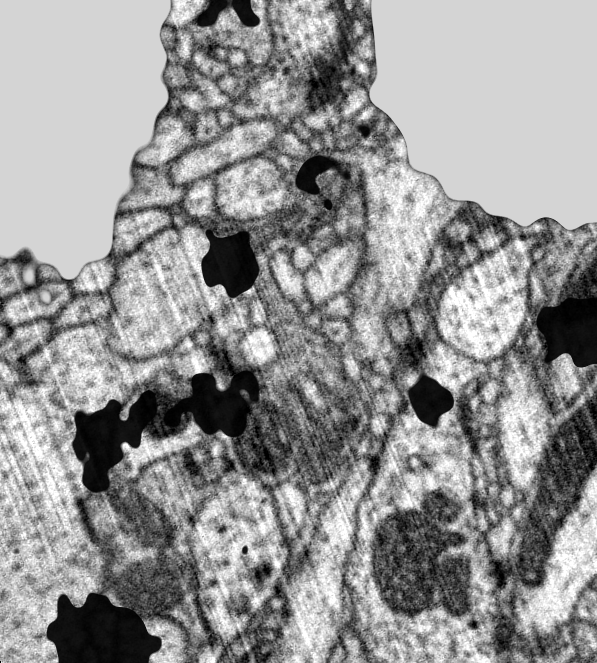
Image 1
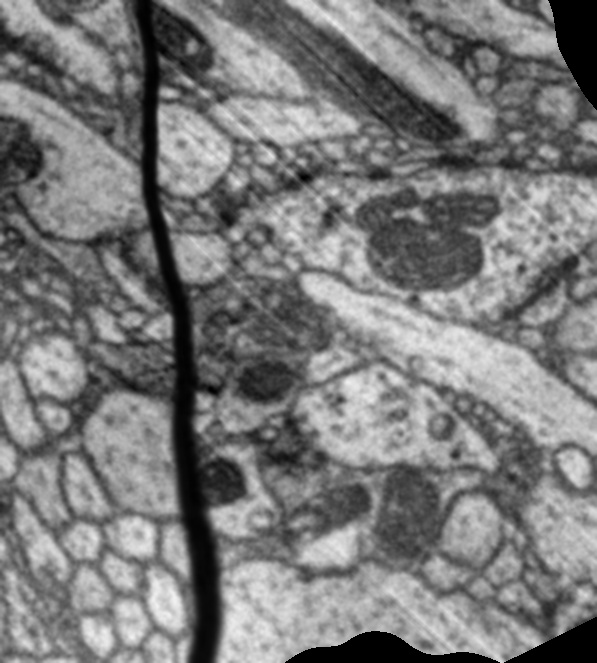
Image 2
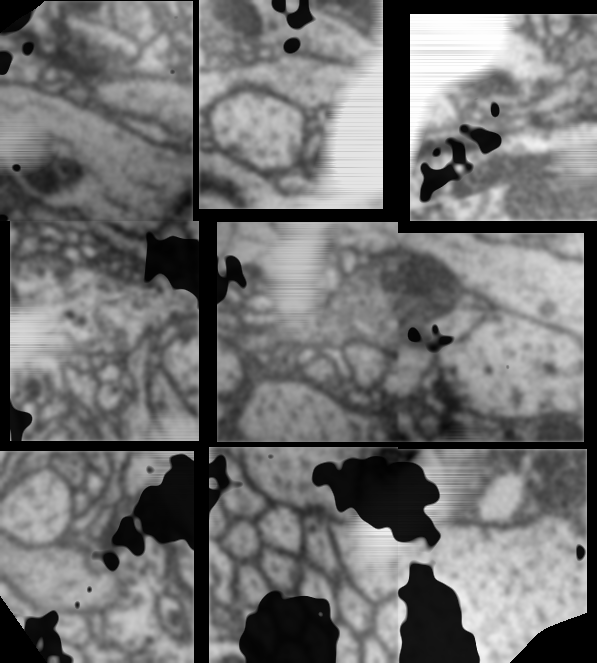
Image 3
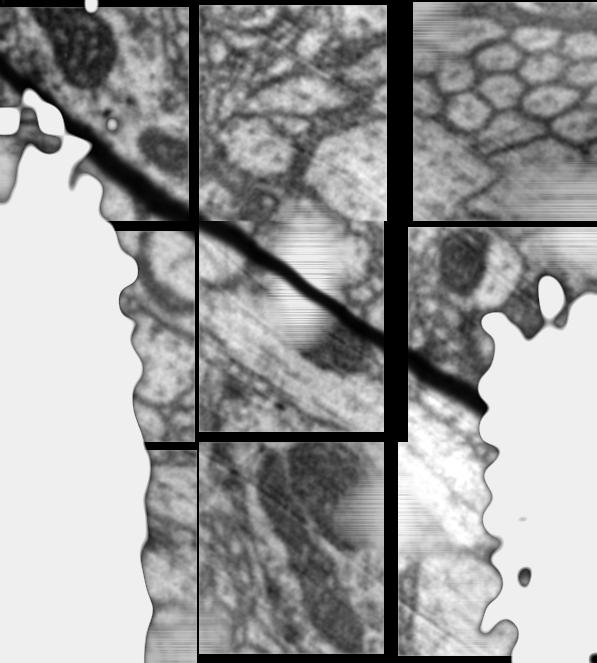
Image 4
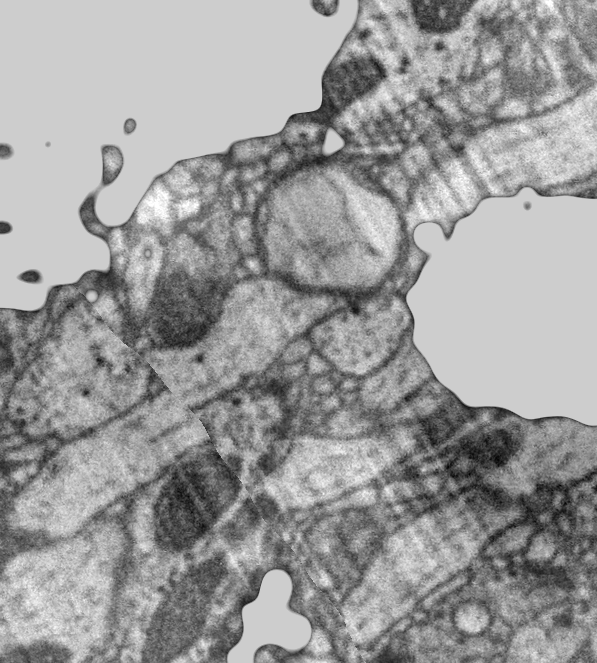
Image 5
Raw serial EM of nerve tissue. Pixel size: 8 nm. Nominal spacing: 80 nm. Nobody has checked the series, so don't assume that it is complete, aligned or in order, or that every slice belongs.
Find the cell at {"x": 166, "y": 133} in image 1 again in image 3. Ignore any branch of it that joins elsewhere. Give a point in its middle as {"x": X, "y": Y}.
{"x": 139, "y": 473}

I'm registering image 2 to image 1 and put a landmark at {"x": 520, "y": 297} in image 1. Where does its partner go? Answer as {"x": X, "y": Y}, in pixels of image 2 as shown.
{"x": 168, "y": 108}

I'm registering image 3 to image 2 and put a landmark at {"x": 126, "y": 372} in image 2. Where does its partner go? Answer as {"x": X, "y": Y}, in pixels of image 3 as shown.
{"x": 266, "y": 352}

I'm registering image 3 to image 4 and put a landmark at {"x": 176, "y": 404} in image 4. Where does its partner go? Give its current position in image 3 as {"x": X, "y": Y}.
{"x": 313, "y": 124}

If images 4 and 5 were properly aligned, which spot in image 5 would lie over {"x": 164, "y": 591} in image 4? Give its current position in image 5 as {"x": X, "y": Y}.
{"x": 335, "y": 562}

